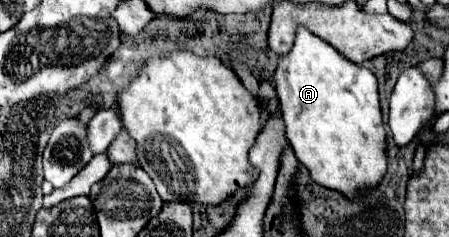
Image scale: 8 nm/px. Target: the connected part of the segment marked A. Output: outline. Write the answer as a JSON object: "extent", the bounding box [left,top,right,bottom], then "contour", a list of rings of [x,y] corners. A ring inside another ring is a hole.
{"extent":[273,26,387,198],"contour":[[[299,26],[293,48],[281,56],[273,80],[285,122],[285,138],[293,146],[297,160],[307,166],[311,178],[317,184],[339,190],[349,198],[353,198],[359,190],[369,190],[371,186],[379,184],[387,170],[385,130],[381,126],[383,120],[379,108],[377,78],[369,68],[343,58],[323,38],[315,36],[305,26]]]}

